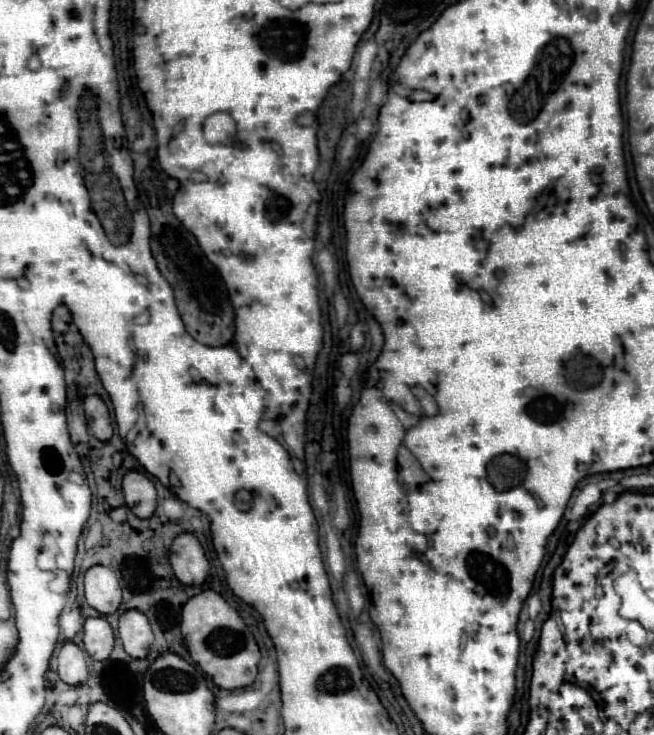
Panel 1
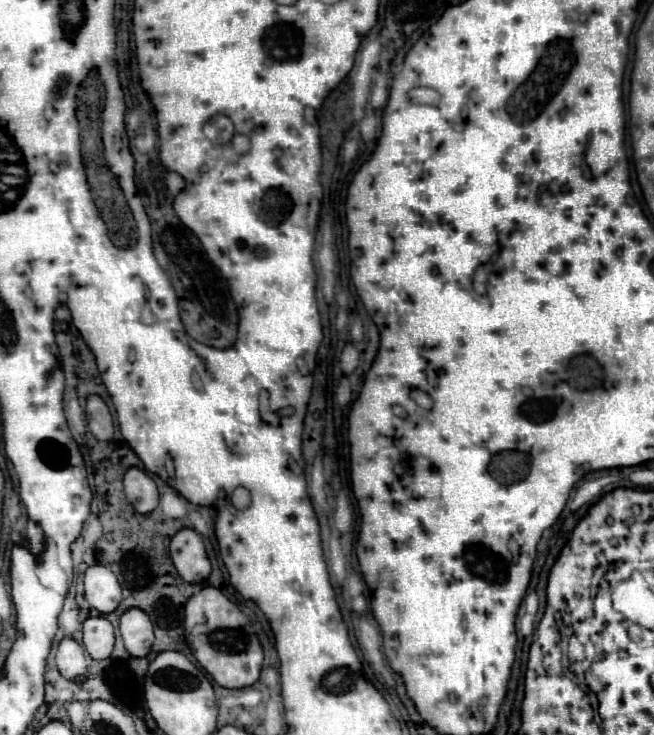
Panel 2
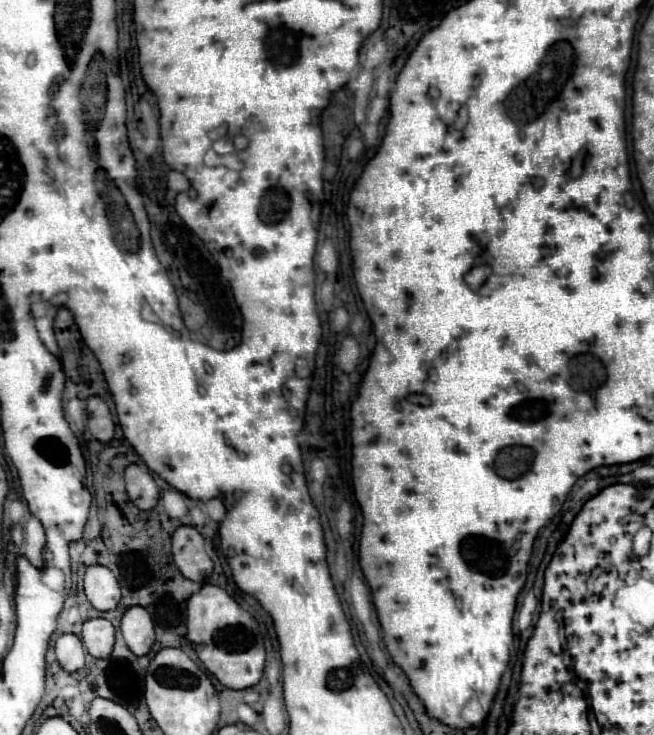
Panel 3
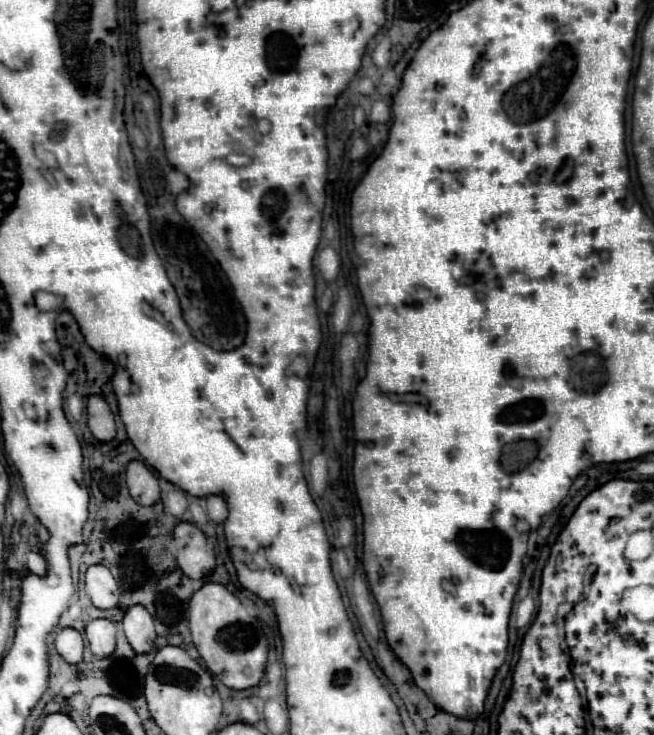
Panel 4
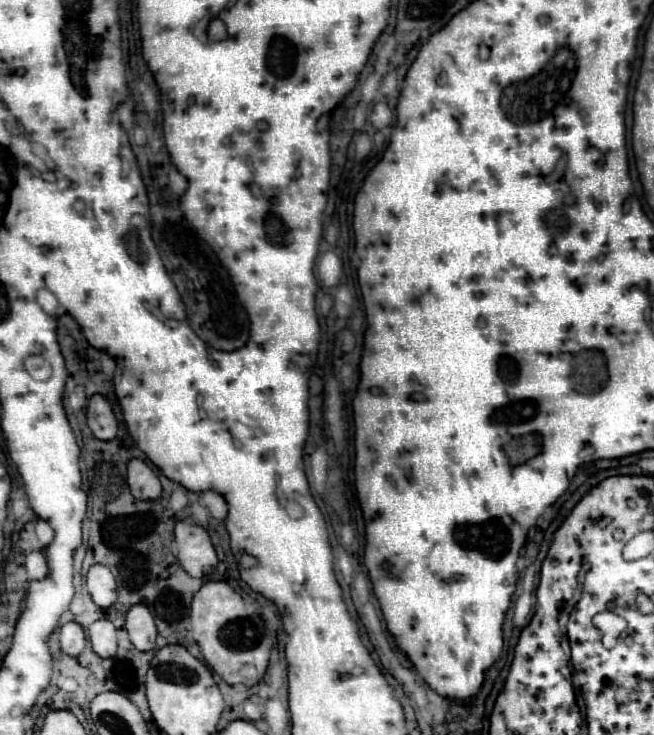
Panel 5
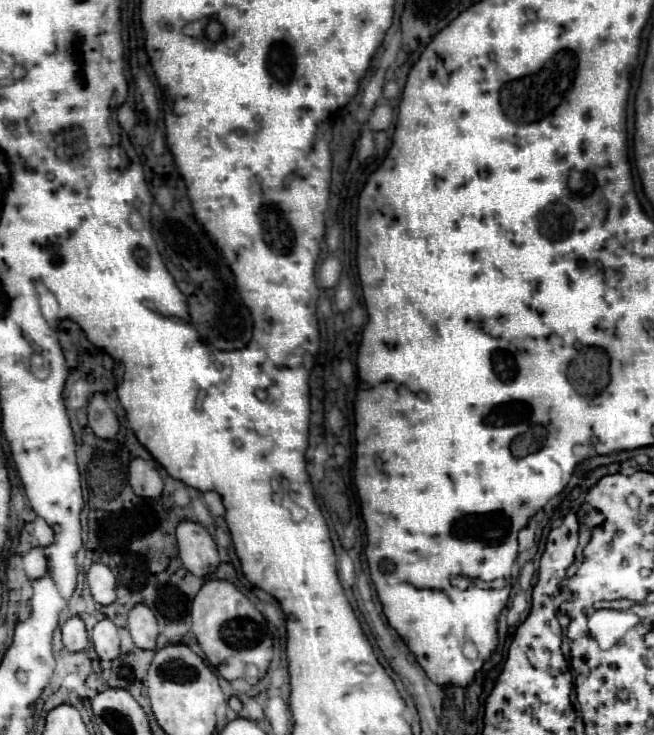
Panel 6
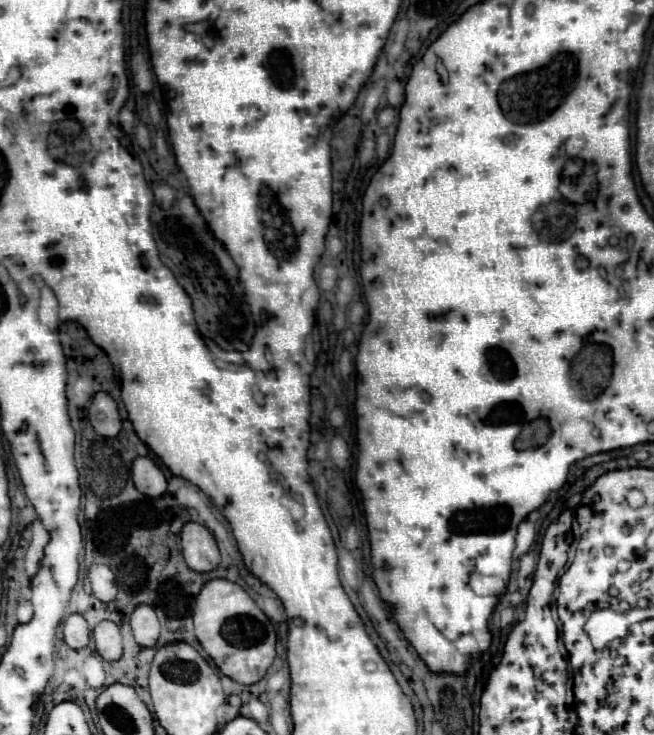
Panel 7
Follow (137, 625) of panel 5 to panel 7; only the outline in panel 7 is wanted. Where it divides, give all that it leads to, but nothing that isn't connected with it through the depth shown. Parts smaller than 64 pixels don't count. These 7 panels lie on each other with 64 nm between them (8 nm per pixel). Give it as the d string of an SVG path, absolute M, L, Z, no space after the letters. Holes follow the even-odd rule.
M146 604L136 606L136 610L130 616L130 624L132 624L134 638L140 646L148 648L148 646L156 644L156 640L160 636L160 622L158 622L152 606L146 606Z

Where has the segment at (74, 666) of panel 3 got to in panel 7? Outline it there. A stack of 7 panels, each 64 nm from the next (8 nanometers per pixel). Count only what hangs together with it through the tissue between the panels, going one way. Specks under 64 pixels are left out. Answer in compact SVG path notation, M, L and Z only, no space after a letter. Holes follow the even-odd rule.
M70 614L64 620L64 642L74 650L88 646L90 628L88 628L88 622L82 614Z

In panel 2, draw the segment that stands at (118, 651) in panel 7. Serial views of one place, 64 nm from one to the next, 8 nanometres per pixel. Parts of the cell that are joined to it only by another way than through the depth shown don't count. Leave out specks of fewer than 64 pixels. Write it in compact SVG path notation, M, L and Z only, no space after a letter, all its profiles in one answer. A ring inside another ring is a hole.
M86 618L84 622L84 646L94 660L106 660L112 654L114 646L114 628L104 618Z

